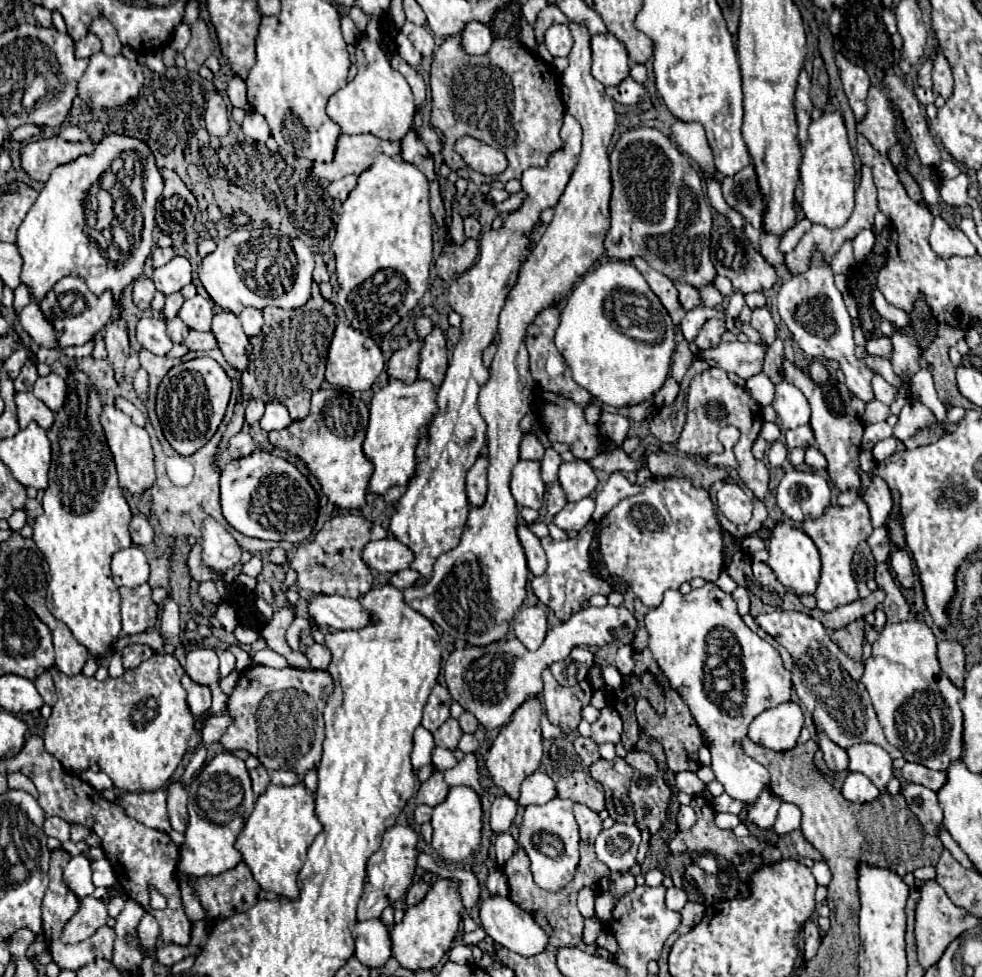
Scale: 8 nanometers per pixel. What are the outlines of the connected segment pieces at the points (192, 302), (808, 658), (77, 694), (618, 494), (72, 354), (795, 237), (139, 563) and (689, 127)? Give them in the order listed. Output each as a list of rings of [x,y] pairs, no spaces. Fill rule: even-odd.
[[[196,294],[194,298],[186,300],[178,312],[178,316],[184,320],[184,324],[192,330],[200,330],[200,332],[210,332],[210,322],[212,322],[212,312],[214,302],[210,298],[204,298],[200,294]]]
[[[774,610],[770,614],[756,616],[756,622],[770,636],[780,636],[778,644],[782,644],[794,656],[792,684],[800,702],[812,714],[814,726],[820,732],[824,732],[834,744],[838,744],[844,750],[848,750],[852,744],[872,742],[882,746],[892,758],[902,758],[902,752],[886,742],[870,696],[864,684],[860,682],[864,664],[848,658],[830,638],[826,638],[828,630],[820,624],[820,620],[794,610]]]
[[[154,654],[134,670],[126,670],[120,678],[108,678],[98,682],[94,676],[66,676],[58,668],[50,670],[56,686],[58,700],[52,706],[52,714],[44,730],[44,750],[56,756],[66,770],[82,772],[86,762],[96,764],[106,772],[114,786],[124,792],[142,792],[164,788],[182,756],[186,754],[186,742],[194,730],[194,716],[186,704],[186,690],[180,684],[184,668],[172,654]]]
[[[614,472],[612,478],[606,482],[606,486],[602,488],[602,492],[596,496],[596,510],[592,514],[592,520],[598,522],[616,502],[620,502],[622,498],[626,496],[632,496],[632,494],[638,494],[640,492],[640,486],[632,484],[624,474],[620,472]]]
[[[90,340],[88,344],[84,344],[84,346],[72,346],[72,348],[64,348],[62,352],[68,356],[68,358],[86,358],[86,356],[90,356],[92,354],[92,348],[94,348],[94,340]]]
[[[802,218],[792,230],[788,230],[786,234],[784,234],[784,238],[780,240],[780,250],[786,254],[786,252],[790,252],[796,244],[798,244],[798,240],[802,238],[802,234],[804,232],[808,232],[808,228],[812,226],[812,222],[808,220],[808,218]]]
[[[138,546],[120,550],[112,558],[112,576],[116,586],[136,588],[148,582],[148,558]]]
[[[678,120],[672,126],[672,136],[674,136],[676,144],[700,166],[700,170],[704,172],[706,178],[718,176],[718,172],[714,168],[714,160],[712,160],[712,150],[706,140],[704,126],[700,122],[680,122]]]

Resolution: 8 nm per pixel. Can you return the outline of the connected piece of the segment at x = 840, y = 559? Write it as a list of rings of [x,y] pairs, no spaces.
[[[856,500],[852,506],[848,508],[838,508],[838,506],[830,506],[822,518],[818,520],[806,520],[800,526],[818,546],[820,556],[822,556],[822,576],[818,580],[818,588],[814,592],[816,596],[816,606],[822,612],[832,612],[834,608],[842,606],[842,604],[850,604],[854,600],[858,600],[858,590],[856,590],[856,580],[852,576],[852,556],[854,550],[858,546],[860,540],[866,540],[872,534],[872,524],[870,524],[870,516],[868,516],[868,506],[864,504],[864,500]]]

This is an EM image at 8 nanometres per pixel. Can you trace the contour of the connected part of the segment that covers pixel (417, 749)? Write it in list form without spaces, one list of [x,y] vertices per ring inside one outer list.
[[[424,726],[416,728],[416,732],[414,732],[414,750],[412,750],[412,768],[414,768],[414,772],[418,772],[422,766],[430,764],[432,748],[434,748],[432,734]]]

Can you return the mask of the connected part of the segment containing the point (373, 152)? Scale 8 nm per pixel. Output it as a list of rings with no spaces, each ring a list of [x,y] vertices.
[[[342,134],[336,144],[336,152],[332,162],[312,162],[310,170],[320,180],[332,182],[340,180],[348,174],[362,174],[368,170],[374,162],[374,156],[386,154],[386,156],[398,156],[400,154],[400,142],[388,142],[380,140],[372,134],[358,134],[348,136]]]

